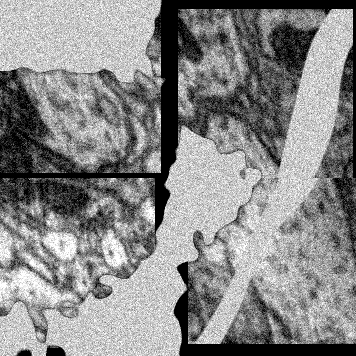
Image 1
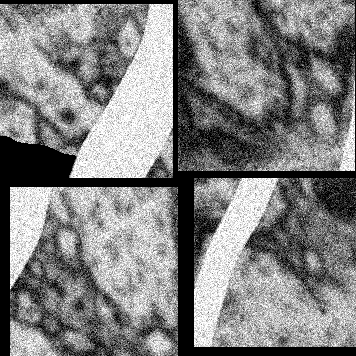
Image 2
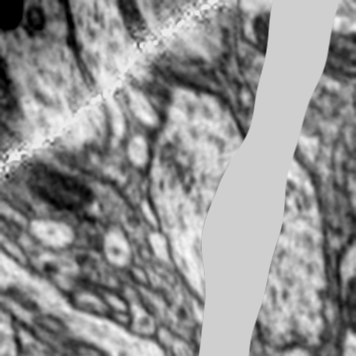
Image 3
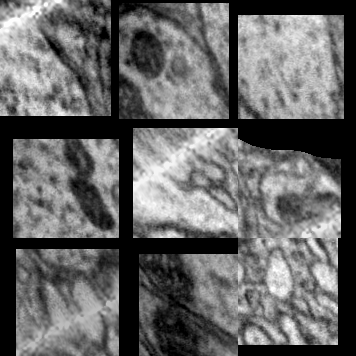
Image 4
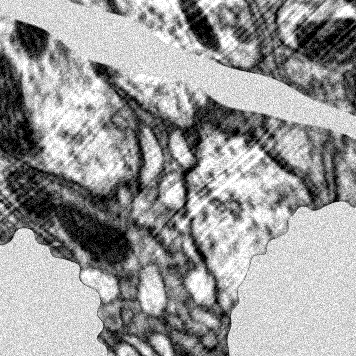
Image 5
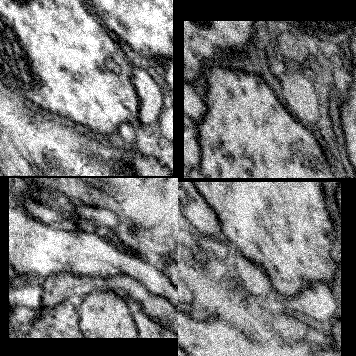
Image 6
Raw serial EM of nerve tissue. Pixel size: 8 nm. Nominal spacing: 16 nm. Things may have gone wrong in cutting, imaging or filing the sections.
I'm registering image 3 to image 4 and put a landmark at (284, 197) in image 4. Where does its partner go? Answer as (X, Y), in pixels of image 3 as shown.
(261, 19)

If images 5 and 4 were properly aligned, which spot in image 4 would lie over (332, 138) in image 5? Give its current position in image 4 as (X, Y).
(106, 32)

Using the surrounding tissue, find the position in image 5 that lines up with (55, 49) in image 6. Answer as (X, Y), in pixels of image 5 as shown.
(57, 113)

